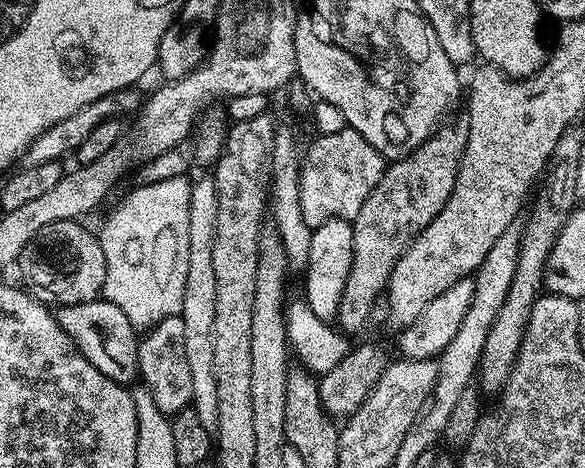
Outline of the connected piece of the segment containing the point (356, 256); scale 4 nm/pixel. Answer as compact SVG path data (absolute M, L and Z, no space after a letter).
M462 120L450 124L435 129L434 136L407 157L389 162L372 195L364 199L360 215L354 217L352 271L348 283L344 283L344 295L340 295L336 318L337 328L343 334L356 332L369 319L374 300L385 294L392 271L406 253L406 248L422 234L428 223L432 223L432 219L436 219L436 215L440 215L444 203L448 203L468 143L467 122Z

